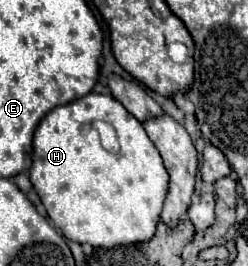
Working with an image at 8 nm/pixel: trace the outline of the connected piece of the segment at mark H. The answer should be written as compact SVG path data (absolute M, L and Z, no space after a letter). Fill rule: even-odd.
M89 93L79 101L55 107L43 117L33 137L33 165L29 169L29 179L45 205L49 219L67 239L103 249L139 243L153 237L169 181L163 159L143 125L117 99L101 93ZM89 127L99 133L99 143L109 151L107 155L95 155L89 149L89 139L81 139L81 131L85 133Z

